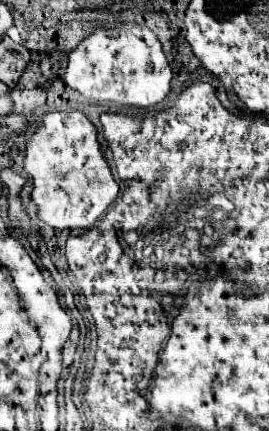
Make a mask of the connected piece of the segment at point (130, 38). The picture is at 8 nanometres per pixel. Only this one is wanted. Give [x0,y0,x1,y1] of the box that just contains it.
[65,23,171,108]

